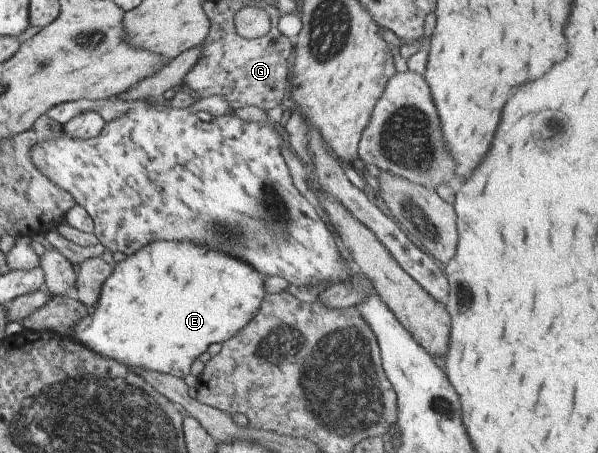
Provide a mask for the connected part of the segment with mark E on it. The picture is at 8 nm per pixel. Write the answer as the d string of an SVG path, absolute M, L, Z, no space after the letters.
M155 241L142 246L133 254L127 255L124 260L117 263L111 274L102 284L97 304L91 309L87 316L76 322L74 332L69 336L73 341L81 343L84 347L107 359L116 360L125 368L132 370L133 367L145 369L146 371L157 371L163 374L170 374L177 378L183 378L190 374L191 363L198 356L205 352L209 344L213 342L225 342L249 322L253 315L259 310L260 304L266 295L263 289L262 274L255 270L248 262L237 258L235 255L224 253L217 249L208 249L205 245L195 244L193 241Z

